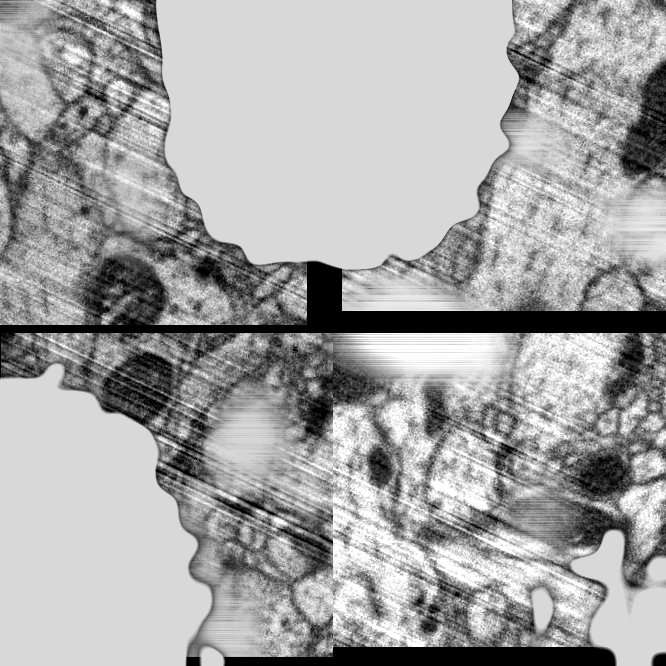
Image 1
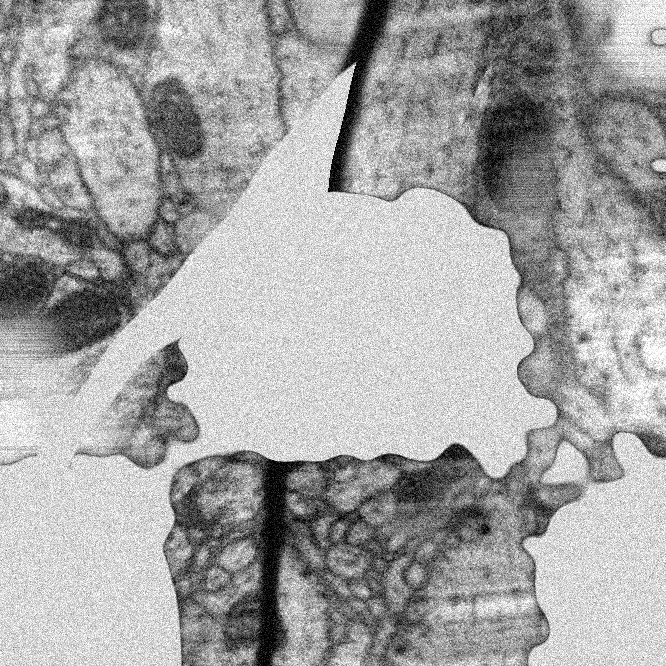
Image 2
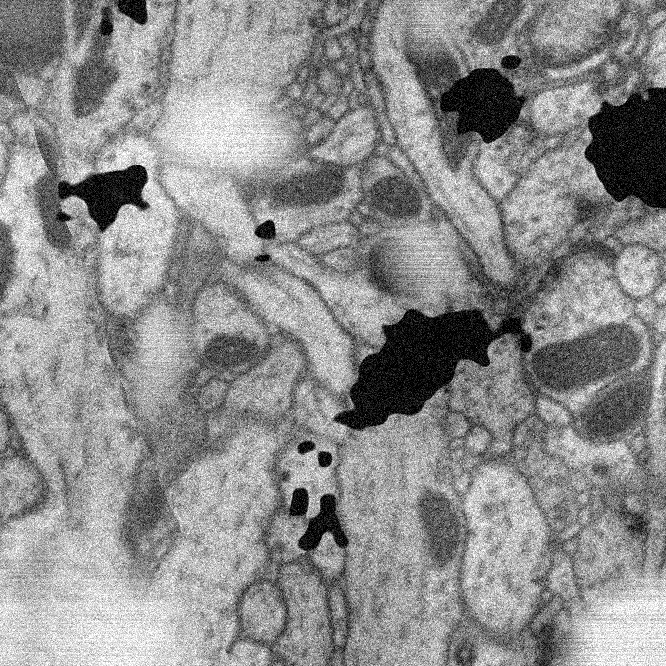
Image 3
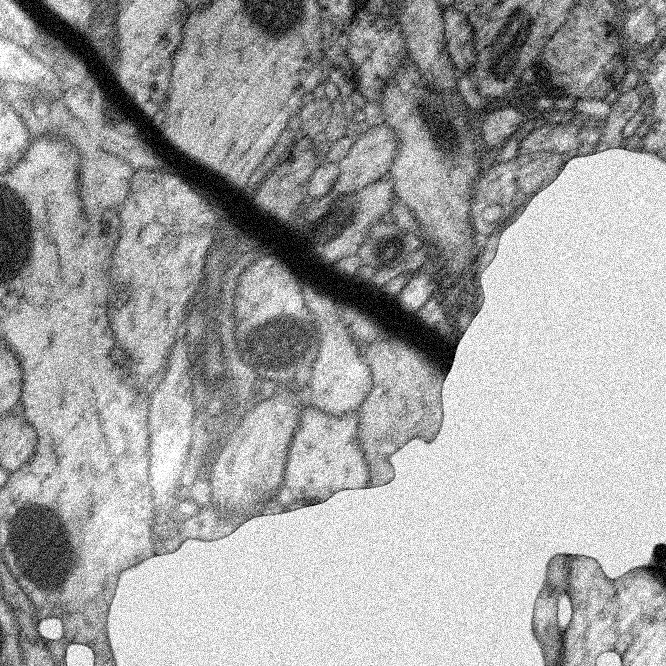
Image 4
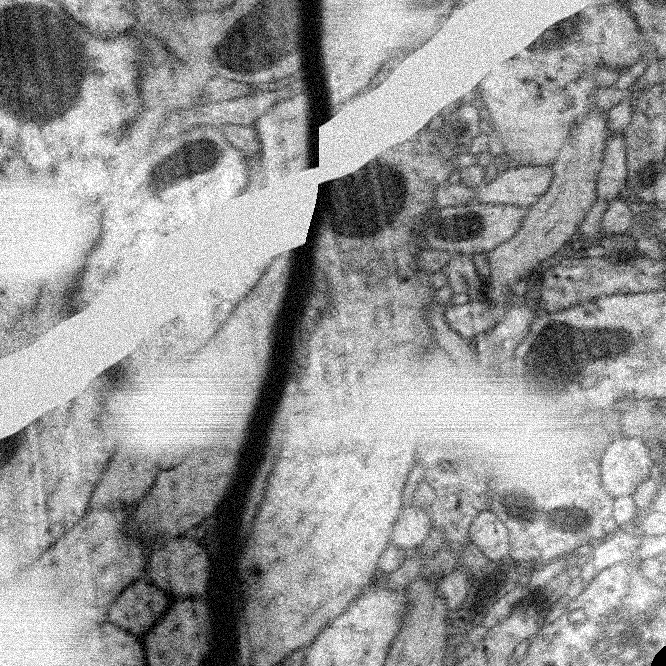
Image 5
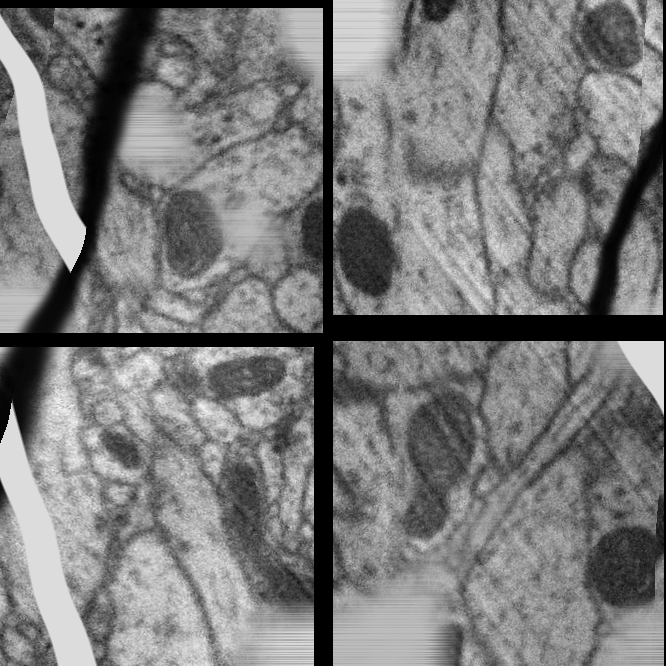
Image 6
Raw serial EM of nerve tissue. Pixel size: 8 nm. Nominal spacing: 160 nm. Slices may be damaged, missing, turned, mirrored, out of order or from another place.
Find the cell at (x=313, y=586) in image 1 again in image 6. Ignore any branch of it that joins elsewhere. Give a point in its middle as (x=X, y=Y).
(x=300, y=303)

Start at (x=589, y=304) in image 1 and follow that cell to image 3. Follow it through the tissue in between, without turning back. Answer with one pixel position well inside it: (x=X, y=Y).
(x=264, y=613)

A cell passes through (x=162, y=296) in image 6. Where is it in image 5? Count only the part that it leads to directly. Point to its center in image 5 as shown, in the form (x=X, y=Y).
(x=455, y=346)

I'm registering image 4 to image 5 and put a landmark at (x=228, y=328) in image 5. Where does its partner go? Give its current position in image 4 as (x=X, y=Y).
(x=195, y=340)

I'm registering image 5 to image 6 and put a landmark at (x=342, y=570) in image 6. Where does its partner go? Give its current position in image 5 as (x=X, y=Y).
(x=125, y=54)

